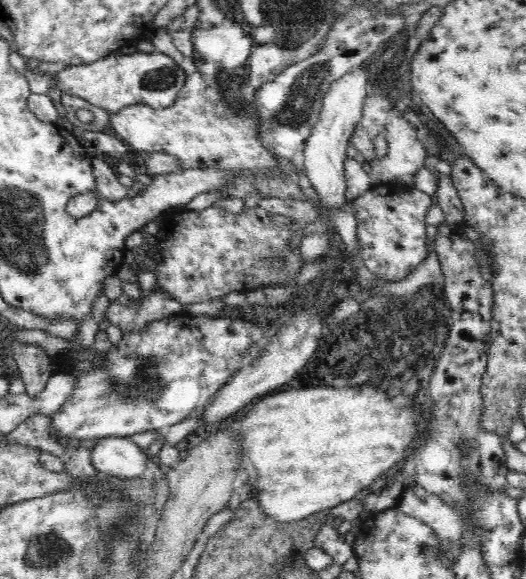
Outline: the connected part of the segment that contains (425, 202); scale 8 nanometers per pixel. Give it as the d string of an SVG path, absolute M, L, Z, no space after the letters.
M393 183L377 184L350 203L358 222L356 237L360 255L367 270L392 283L403 280L428 257L425 216L433 206L430 194Z

